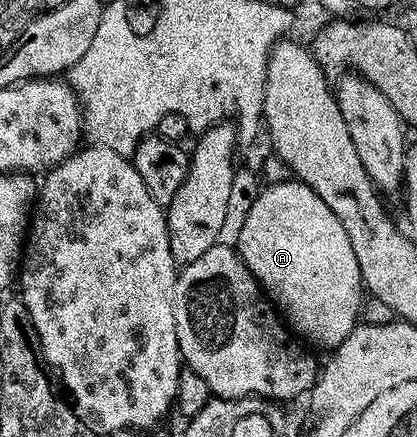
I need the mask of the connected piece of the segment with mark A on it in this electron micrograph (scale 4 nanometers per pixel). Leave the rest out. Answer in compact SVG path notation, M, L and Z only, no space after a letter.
M289 182L278 183L275 187L270 188L267 186L261 192L261 195L252 207L252 214L248 216L248 222L244 225L244 233L240 233L240 241L236 250L245 261L247 269L250 270L256 277L256 281L262 286L266 298L270 300L278 314L288 324L291 332L295 336L301 337L307 344L315 343L316 346L323 347L326 353L333 353L337 351L340 345L344 345L344 341L348 341L348 337L352 337L352 333L360 325L358 314L362 311L362 295L364 296L360 261L356 261L356 253L352 250L352 241L348 241L348 229L344 229L344 225L340 225L340 217L336 217L336 213L332 213L332 209L328 209L325 201L307 183Z

